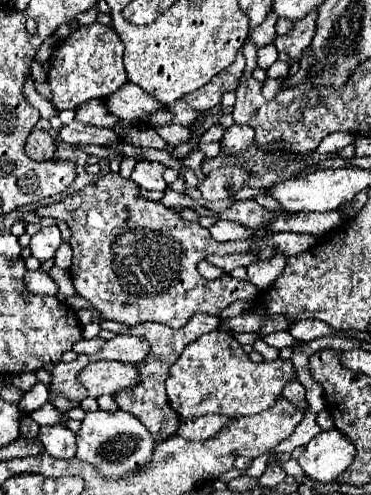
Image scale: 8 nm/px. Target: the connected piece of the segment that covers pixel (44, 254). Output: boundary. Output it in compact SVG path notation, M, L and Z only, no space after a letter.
M43 227L37 235L31 237L31 255L37 257L41 263L55 257L55 251L61 245L61 233L59 227Z

